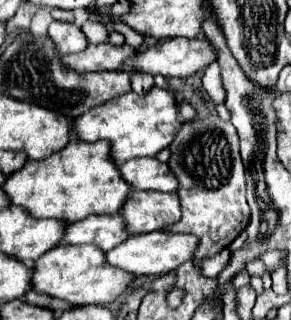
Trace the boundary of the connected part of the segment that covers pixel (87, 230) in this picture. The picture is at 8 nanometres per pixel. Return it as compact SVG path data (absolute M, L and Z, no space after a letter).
M91 215L83 221L75 221L67 227L63 243L93 243L103 251L111 251L115 245L123 243L129 237L125 219L117 215Z

